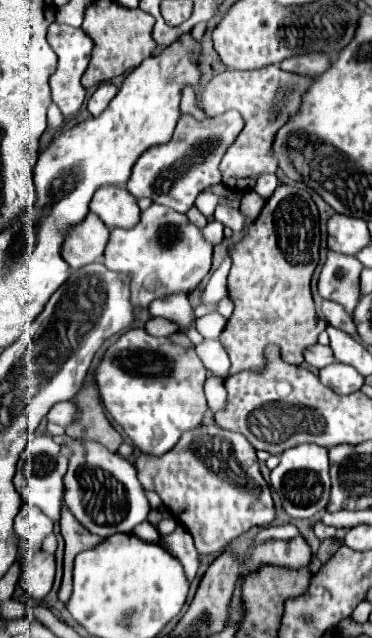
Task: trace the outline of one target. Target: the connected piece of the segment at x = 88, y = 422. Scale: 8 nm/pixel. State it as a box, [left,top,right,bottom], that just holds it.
[66,385,122,453]

